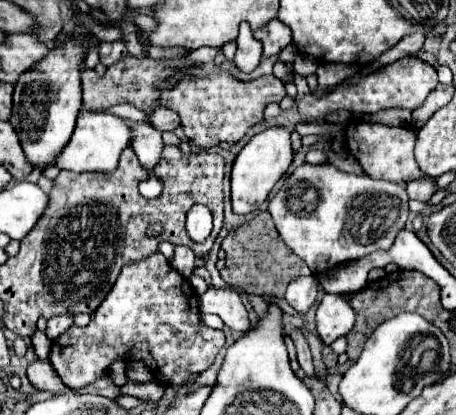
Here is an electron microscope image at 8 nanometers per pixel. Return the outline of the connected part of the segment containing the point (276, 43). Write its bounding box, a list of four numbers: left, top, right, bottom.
[253,19,291,57]

